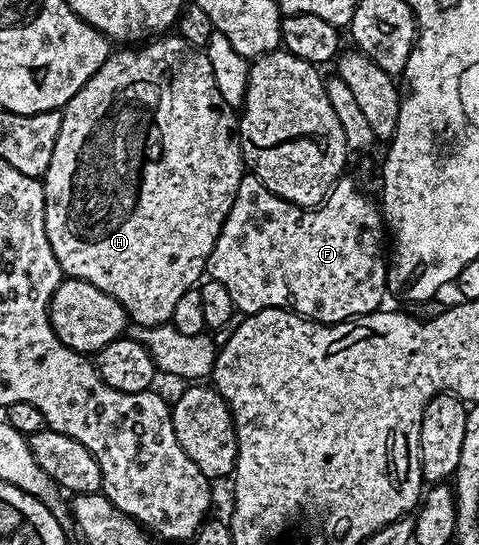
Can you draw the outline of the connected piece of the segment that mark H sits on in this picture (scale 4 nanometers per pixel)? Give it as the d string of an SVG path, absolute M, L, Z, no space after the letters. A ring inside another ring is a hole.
M166 34L146 43L123 47L126 48L123 52L115 51L102 63L100 70L96 70L96 74L88 78L86 85L69 100L66 107L61 109L60 134L56 134L52 162L48 162L42 189L46 199L44 226L52 254L56 254L56 262L63 273L75 280L88 282L96 286L96 290L104 290L104 294L116 298L116 302L124 306L127 317L137 327L155 328L170 323L176 302L180 302L182 295L203 279L214 255L214 243L218 240L226 215L234 205L236 190L244 175L244 161L242 143L238 137L238 116L235 109L224 102L224 97L220 95L220 89L216 86L216 74L212 74L212 62L208 62L205 51L192 46L177 34Z

